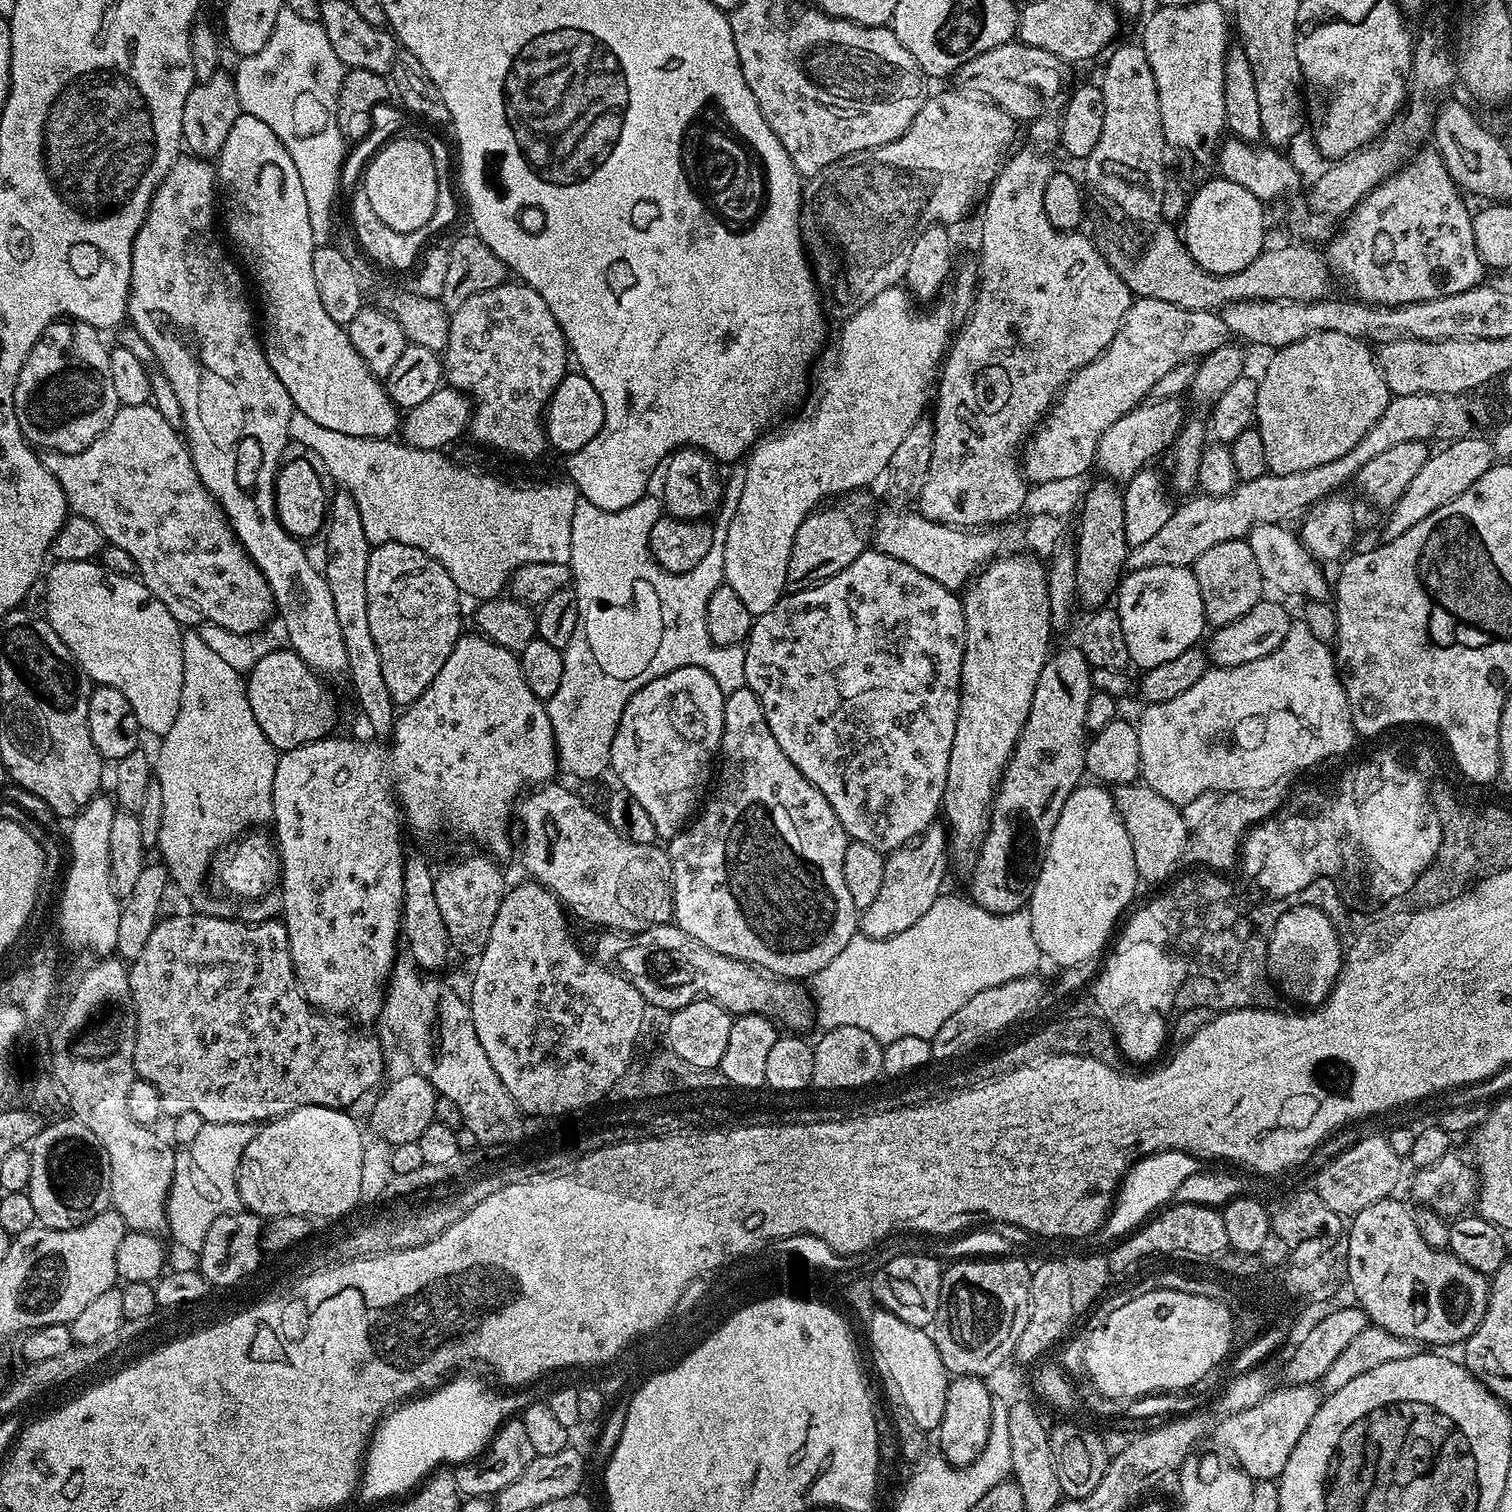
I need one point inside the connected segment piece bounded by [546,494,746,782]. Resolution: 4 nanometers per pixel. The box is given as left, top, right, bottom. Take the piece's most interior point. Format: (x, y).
(636, 621)

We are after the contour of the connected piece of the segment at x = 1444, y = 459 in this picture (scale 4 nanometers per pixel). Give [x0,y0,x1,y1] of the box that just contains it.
[1384,434,1494,540]

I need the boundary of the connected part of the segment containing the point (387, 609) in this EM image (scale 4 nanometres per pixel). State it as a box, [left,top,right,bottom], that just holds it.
[366,542,462,704]

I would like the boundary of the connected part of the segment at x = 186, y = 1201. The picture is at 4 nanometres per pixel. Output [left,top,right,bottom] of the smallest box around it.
[167,1124,254,1254]

